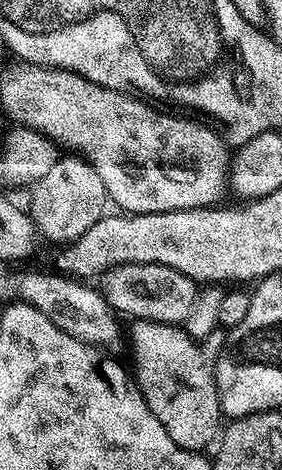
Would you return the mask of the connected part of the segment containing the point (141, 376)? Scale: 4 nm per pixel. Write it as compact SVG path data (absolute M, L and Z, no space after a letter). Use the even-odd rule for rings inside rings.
M132 321L129 326L129 344L131 342L135 352L135 378L133 377L134 385L143 393L145 404L149 404L149 412L153 412L153 416L157 416L157 420L161 420L161 424L165 424L165 432L169 432L169 437L173 440L173 444L177 444L186 450L198 450L200 452L206 451L207 445L214 443L221 434L221 411L218 398L217 384L215 383L215 371L213 369L216 363L216 355L206 354L203 350L197 350L198 345L188 337L187 331L180 328L178 325L159 324L157 322L147 321Z

